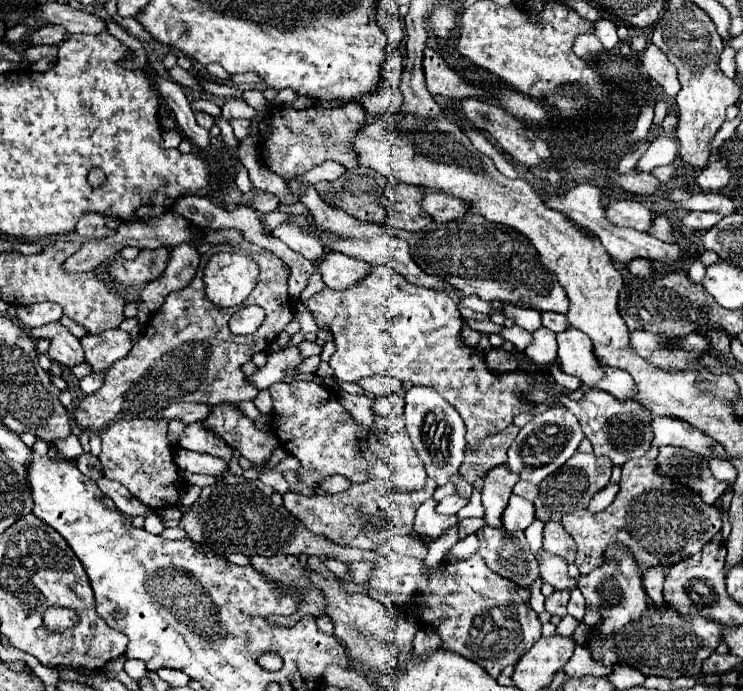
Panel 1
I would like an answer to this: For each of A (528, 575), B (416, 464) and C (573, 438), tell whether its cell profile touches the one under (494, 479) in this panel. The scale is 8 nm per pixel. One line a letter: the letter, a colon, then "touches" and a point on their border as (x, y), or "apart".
A: touches (493, 526)
B: apart
C: touches (512, 472)

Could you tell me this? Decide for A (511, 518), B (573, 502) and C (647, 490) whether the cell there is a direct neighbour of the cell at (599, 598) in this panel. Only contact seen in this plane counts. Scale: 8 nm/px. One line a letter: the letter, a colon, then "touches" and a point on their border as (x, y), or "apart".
A: apart
B: apart
C: touches (603, 557)

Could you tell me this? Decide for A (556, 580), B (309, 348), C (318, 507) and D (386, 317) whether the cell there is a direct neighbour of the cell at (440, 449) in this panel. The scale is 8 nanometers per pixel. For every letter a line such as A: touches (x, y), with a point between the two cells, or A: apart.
A: apart
B: apart
C: touches (432, 480)
D: touches (451, 405)

